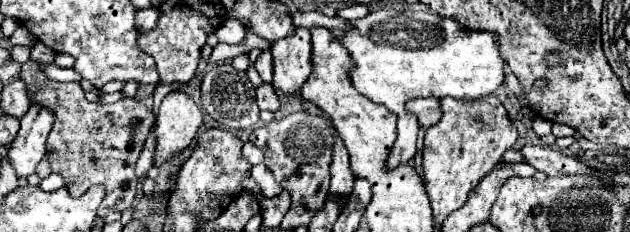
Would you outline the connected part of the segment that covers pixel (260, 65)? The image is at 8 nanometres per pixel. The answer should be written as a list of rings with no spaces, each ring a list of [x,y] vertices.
[[[264,51],[264,53],[254,61],[254,69],[256,69],[258,75],[264,79],[264,83],[272,83],[272,55],[270,55],[270,51]]]

